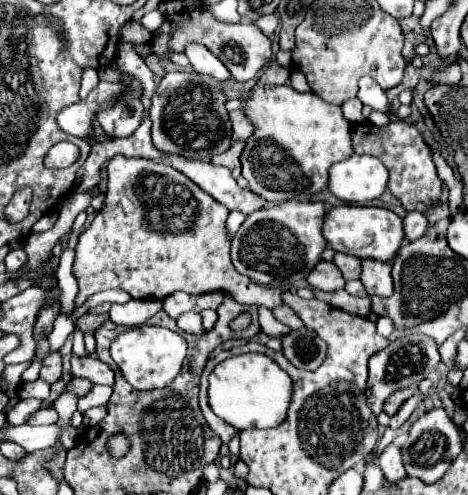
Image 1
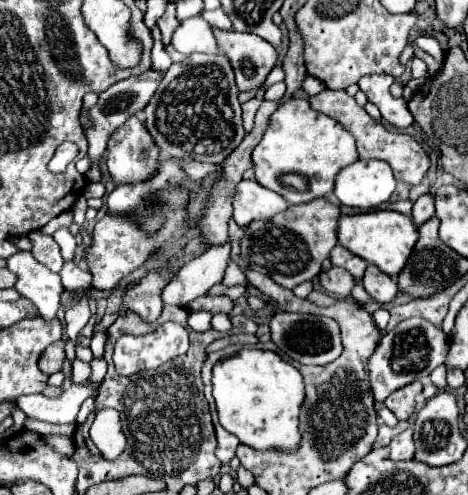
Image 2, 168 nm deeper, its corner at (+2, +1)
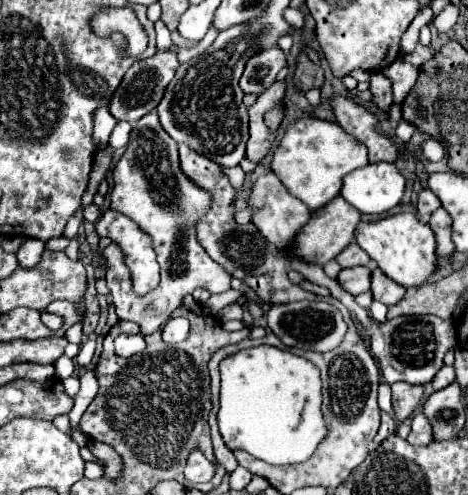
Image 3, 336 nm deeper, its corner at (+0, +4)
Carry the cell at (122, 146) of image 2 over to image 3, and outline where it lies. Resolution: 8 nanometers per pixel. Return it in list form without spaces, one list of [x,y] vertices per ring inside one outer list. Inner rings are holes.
[[[155,112],[145,114],[133,126],[127,150],[113,168],[113,182],[111,208],[127,214],[153,236],[153,248],[161,266],[159,286],[147,296],[137,296],[133,292],[133,280],[127,274],[127,266],[123,266],[123,252],[119,248],[103,250],[107,264],[105,280],[111,290],[119,320],[137,322],[141,326],[141,336],[147,336],[169,320],[169,314],[181,304],[185,294],[193,294],[197,288],[205,288],[211,294],[231,288],[231,274],[211,260],[195,238],[195,220],[207,212],[211,196],[205,190],[193,186],[185,174],[181,174],[177,162],[177,144],[173,138],[169,138],[169,134],[165,134],[165,130],[161,130]]]

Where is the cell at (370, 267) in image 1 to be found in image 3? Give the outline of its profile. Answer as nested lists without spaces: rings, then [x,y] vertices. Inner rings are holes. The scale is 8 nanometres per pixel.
[[[375,268],[373,274],[371,274],[371,292],[373,292],[375,300],[391,306],[391,304],[399,302],[405,296],[407,290],[401,284],[387,278],[379,268]]]

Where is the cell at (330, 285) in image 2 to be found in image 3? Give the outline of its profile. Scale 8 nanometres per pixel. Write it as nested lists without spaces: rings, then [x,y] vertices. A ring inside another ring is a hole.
[[[353,266],[353,268],[343,268],[337,276],[339,284],[343,290],[349,294],[357,296],[361,292],[367,292],[371,286],[371,272],[367,266]]]

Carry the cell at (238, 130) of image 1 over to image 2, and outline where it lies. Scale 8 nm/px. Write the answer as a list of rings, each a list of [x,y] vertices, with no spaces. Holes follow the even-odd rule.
[[[257,97],[251,99],[251,101],[247,101],[247,103],[243,103],[243,127],[245,127],[247,131],[253,129],[253,117],[255,117],[255,113],[257,113],[259,105],[261,105],[261,99],[257,99]]]

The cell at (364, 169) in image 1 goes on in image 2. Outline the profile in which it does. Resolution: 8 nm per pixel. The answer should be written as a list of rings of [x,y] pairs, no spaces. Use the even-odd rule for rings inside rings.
[[[355,161],[339,171],[335,195],[341,205],[373,211],[389,201],[395,191],[395,177],[385,161]]]

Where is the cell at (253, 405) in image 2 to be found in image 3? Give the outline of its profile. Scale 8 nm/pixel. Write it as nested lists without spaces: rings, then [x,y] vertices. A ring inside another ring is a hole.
[[[255,346],[227,356],[221,362],[219,432],[225,444],[247,450],[269,464],[305,462],[325,438],[321,414],[319,370],[305,358],[275,348]]]

